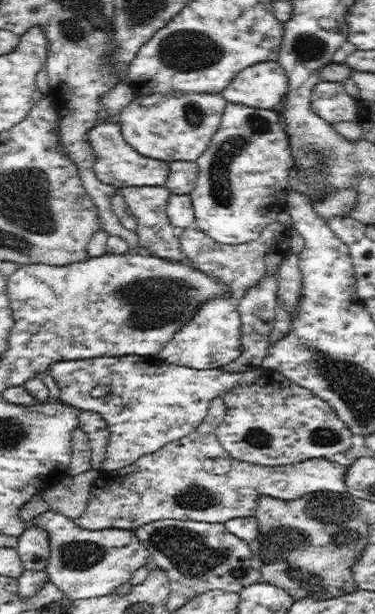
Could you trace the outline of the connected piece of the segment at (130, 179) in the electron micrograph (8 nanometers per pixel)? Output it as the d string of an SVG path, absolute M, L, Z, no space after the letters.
M119 122L96 124L88 130L88 143L95 155L93 163L97 179L116 189L131 186L164 186L168 180L169 163L149 158L138 153L121 134Z

